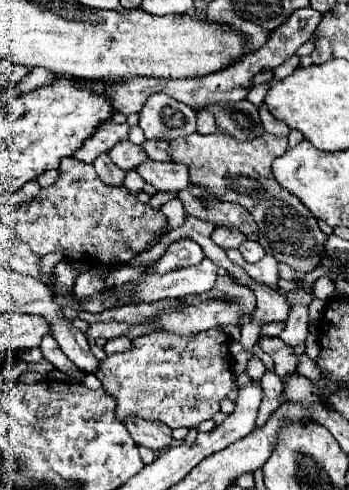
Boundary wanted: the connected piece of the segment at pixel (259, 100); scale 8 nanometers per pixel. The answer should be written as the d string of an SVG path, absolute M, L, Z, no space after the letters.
M267 83L259 86L254 86L247 95L247 100L256 106L260 106L263 103L263 99L267 93Z

